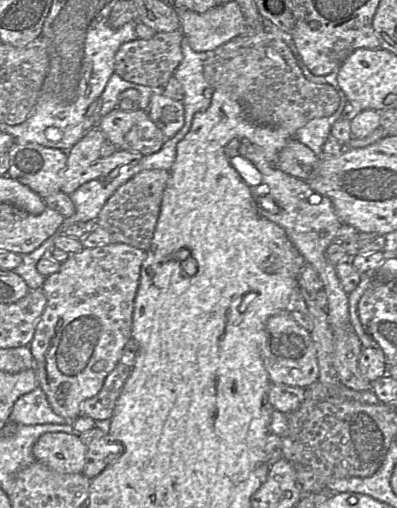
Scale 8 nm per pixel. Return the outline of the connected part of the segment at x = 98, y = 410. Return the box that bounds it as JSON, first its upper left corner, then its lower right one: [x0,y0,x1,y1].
[80,362,131,420]

